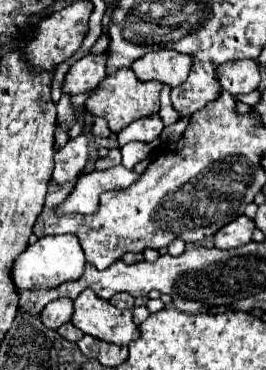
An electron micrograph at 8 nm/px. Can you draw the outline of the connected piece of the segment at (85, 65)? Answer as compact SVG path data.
M106 52L102 54L86 54L76 60L64 80L62 90L70 94L84 94L86 90L94 90L106 78Z

